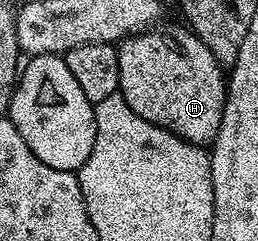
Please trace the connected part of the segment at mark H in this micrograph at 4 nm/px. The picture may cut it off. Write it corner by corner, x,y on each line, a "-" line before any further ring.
182,24
165,26
163,25
161,29
144,30
117,43
116,49
120,60
118,89
122,99
128,104
128,108
132,108
132,112
136,112
136,116
180,136
185,142
205,147
213,143
215,136
218,135
220,120
224,116
228,78
223,67
219,66
212,52
194,35
193,30

